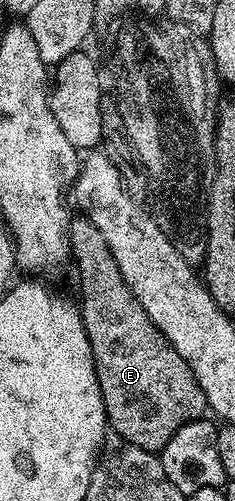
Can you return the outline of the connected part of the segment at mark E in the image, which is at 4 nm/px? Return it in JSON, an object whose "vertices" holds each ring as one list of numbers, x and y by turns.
{"vertices":[[74,215,70,218,70,255,72,265,78,268,78,285,82,288,82,322,86,328,88,343,92,347,92,359,109,428,113,432,115,429,123,437,121,440,125,444,135,445,149,453,161,454,168,439,172,439,172,435,176,435,176,431,180,431,184,423,197,421,207,412,204,391,200,391,200,383,196,383,192,367,188,367,188,363,180,359,176,347,172,347,172,343,168,343,156,323,148,319,136,295,132,295,128,283,124,283,120,267,116,267,116,259,112,259,112,251,108,251,104,235,100,235,100,227,96,227,96,223,92,223,85,215]]}

